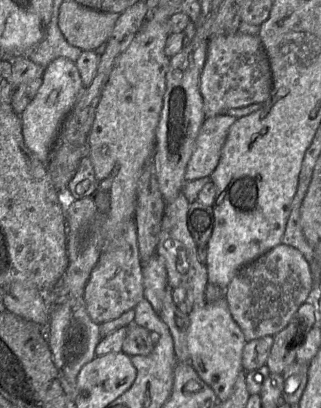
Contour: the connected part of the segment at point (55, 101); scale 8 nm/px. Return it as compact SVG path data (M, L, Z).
M65 57L54 59L45 68L43 83L34 99L20 115L26 147L46 164L62 123L74 108L80 92L85 88L76 63Z

